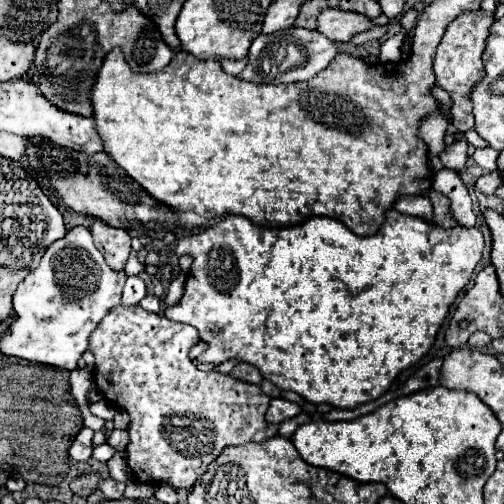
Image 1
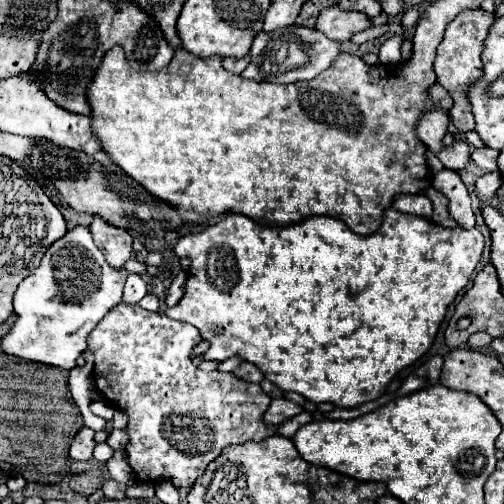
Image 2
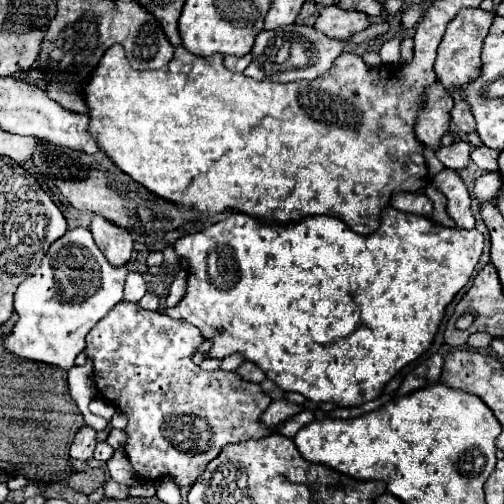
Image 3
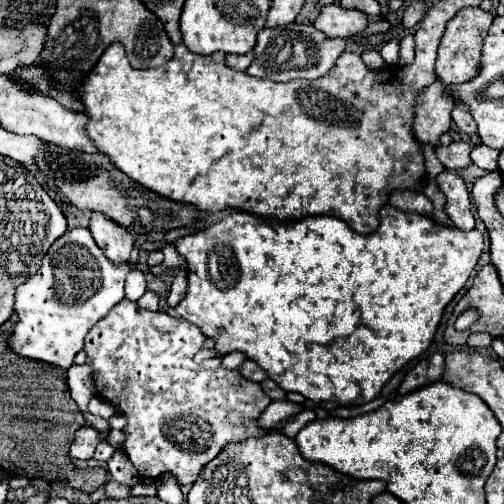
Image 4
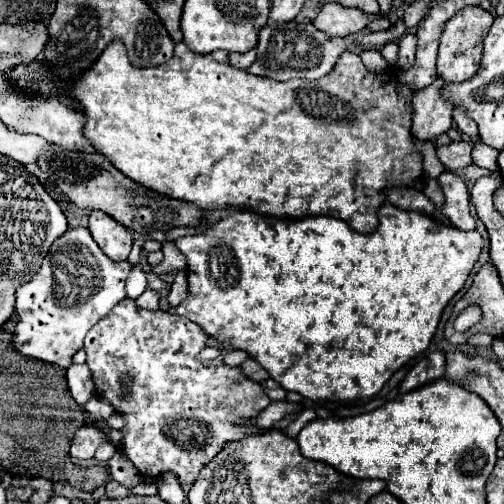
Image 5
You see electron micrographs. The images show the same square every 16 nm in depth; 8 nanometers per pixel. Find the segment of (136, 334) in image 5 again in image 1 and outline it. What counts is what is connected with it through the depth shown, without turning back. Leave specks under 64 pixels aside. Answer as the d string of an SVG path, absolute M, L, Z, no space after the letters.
M116 306L90 334L88 350L94 354L94 380L104 398L130 416L126 460L138 482L168 482L174 488L192 488L204 474L208 464L220 456L226 446L246 442L262 442L276 434L278 426L268 424L264 414L270 396L258 384L242 382L222 372L202 372L190 360L190 350L200 342L196 328L166 318L164 314L148 312L140 306Z

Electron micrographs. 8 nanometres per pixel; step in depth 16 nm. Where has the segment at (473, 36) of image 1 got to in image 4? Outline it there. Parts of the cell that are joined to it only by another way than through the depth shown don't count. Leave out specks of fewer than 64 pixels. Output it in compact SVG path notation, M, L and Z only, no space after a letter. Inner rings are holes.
M467 7L460 10L448 24L440 40L438 48L438 60L436 60L436 74L442 78L442 82L448 84L460 84L466 80L472 80L476 72L480 70L480 54L482 54L483 40L488 34L494 20L490 12L480 7ZM456 104L456 106L454 106L454 110L452 110L452 120L454 120L454 124L456 124L456 128L458 128L460 132L464 132L464 134L468 134L468 136L478 134L476 122L474 122L474 120L472 120L472 116L468 114L466 106Z

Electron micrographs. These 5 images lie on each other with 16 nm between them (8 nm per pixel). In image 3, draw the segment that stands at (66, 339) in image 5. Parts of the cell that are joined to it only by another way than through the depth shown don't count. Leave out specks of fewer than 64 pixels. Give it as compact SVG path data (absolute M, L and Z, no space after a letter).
M74 228L68 230L62 238L58 238L46 256L42 258L40 268L36 274L32 274L28 280L24 280L16 294L14 294L14 310L18 314L18 322L14 324L12 334L4 340L4 346L8 352L36 360L36 362L46 362L54 364L60 368L72 368L74 358L84 350L84 338L86 334L94 328L98 320L102 320L122 298L124 298L124 282L128 276L128 268L124 266L112 266L100 248L94 244L94 238L88 228Z

